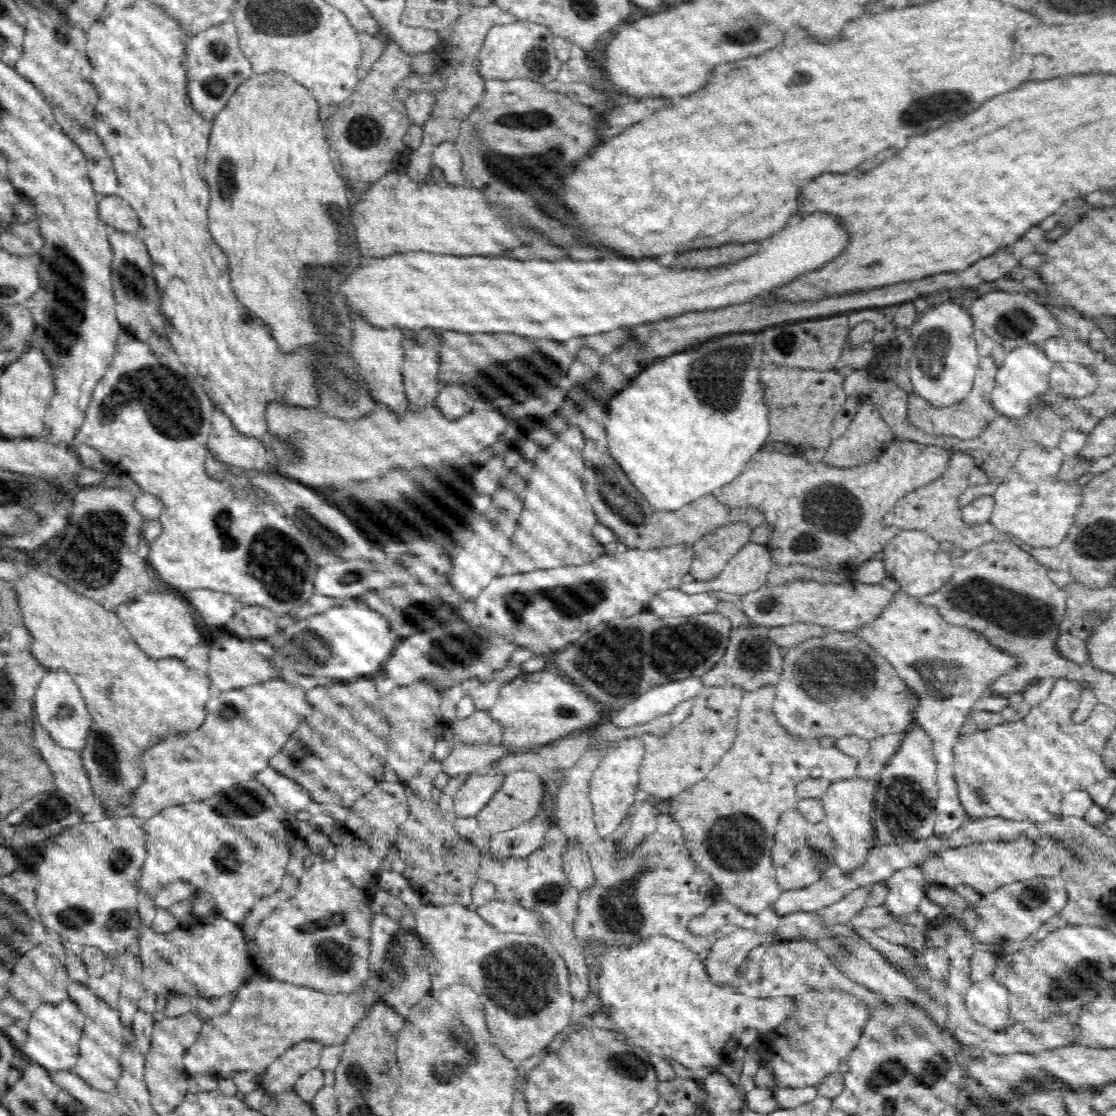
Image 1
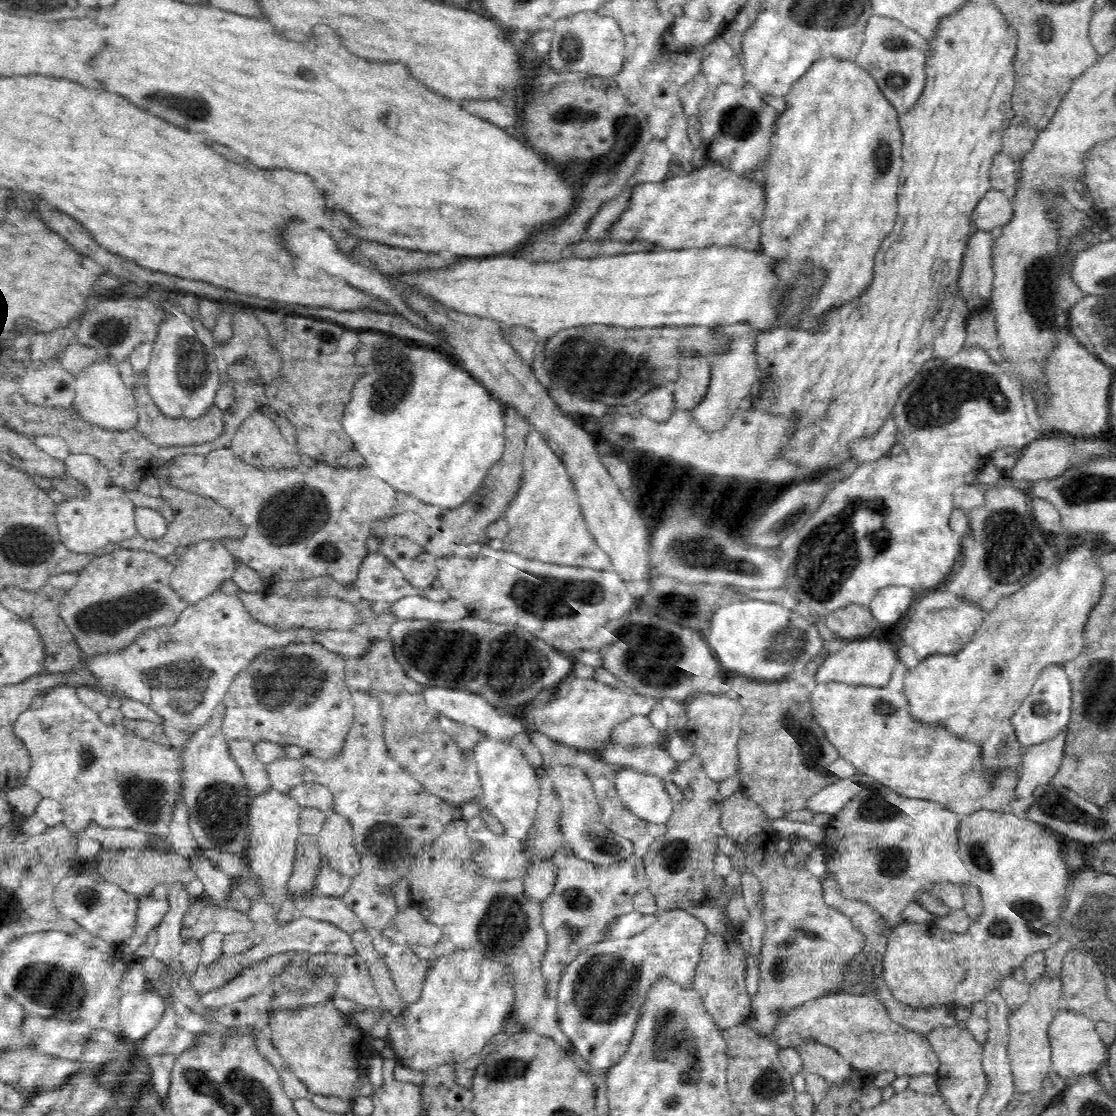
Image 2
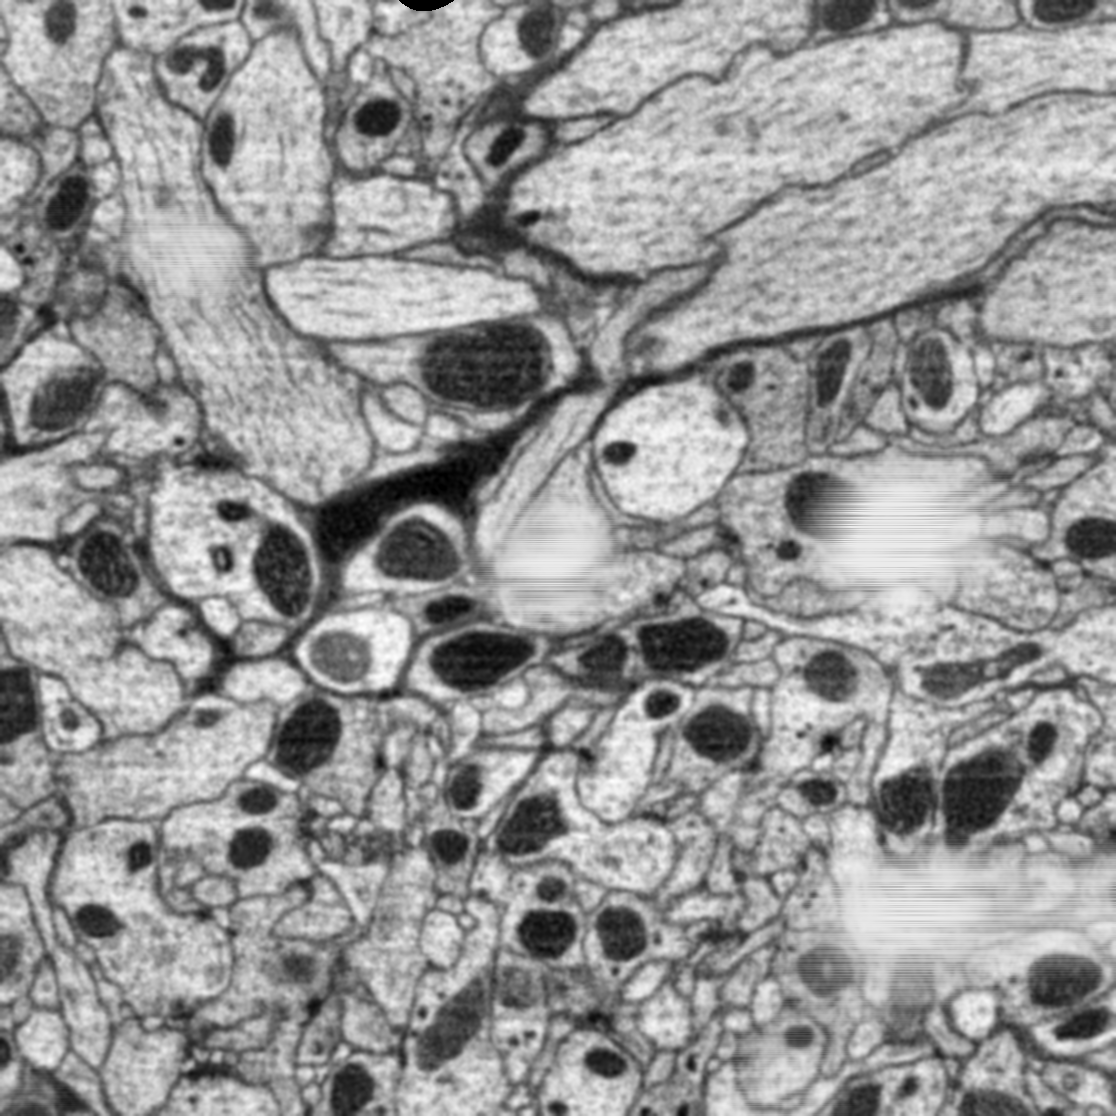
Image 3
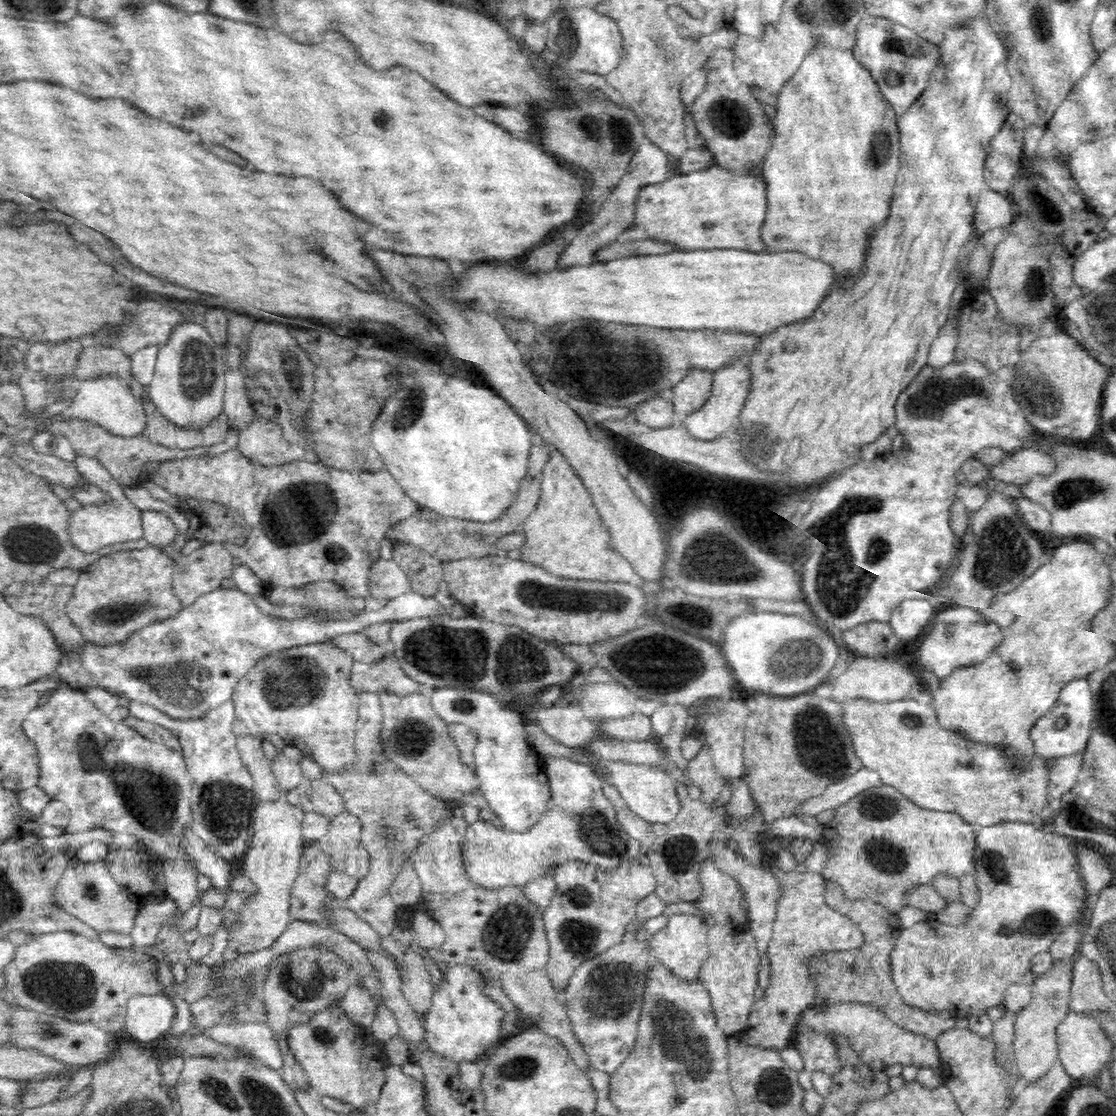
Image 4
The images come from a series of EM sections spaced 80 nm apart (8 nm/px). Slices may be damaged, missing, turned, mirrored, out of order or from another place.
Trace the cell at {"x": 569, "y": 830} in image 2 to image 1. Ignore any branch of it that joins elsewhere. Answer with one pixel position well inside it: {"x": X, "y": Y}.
{"x": 519, "y": 842}

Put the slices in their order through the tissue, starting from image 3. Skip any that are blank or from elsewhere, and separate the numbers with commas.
3, 4, 2, 1

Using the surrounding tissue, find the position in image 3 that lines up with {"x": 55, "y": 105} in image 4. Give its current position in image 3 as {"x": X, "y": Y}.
{"x": 1047, "y": 110}

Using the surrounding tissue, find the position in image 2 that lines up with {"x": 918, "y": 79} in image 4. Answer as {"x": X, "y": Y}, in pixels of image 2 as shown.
{"x": 922, "y": 78}

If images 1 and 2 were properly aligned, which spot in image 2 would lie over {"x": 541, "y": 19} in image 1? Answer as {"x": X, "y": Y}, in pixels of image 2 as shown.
{"x": 565, "y": 13}

